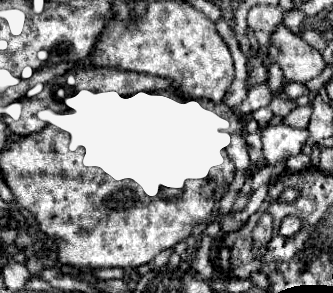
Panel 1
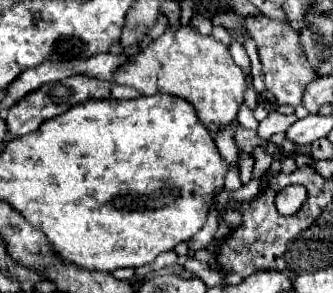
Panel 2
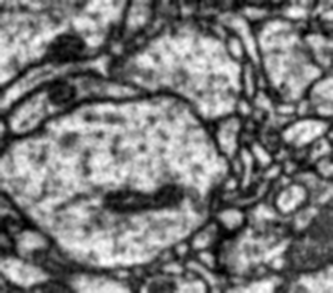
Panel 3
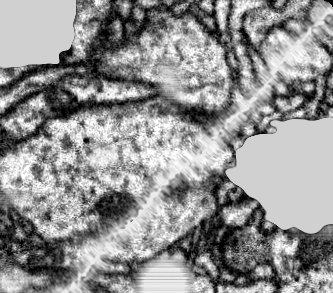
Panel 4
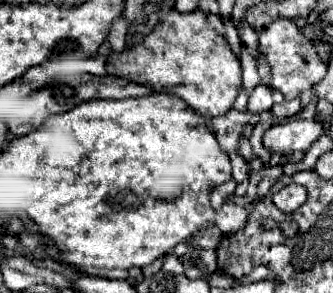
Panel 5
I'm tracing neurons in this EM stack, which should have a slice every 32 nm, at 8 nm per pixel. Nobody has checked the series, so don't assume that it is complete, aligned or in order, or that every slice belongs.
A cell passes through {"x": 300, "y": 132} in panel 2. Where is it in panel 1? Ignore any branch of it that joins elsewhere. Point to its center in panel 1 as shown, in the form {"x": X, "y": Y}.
{"x": 281, "y": 142}

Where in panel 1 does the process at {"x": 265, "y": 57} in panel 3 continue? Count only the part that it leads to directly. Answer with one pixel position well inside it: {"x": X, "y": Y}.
{"x": 302, "y": 63}

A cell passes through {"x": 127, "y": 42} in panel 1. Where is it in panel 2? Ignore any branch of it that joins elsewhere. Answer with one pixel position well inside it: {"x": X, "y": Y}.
{"x": 197, "y": 68}

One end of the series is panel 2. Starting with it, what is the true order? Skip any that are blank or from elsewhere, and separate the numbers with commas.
2, 3, 5, 4, 1

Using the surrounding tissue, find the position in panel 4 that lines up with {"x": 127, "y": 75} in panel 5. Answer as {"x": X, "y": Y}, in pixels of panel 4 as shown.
{"x": 122, "y": 80}

